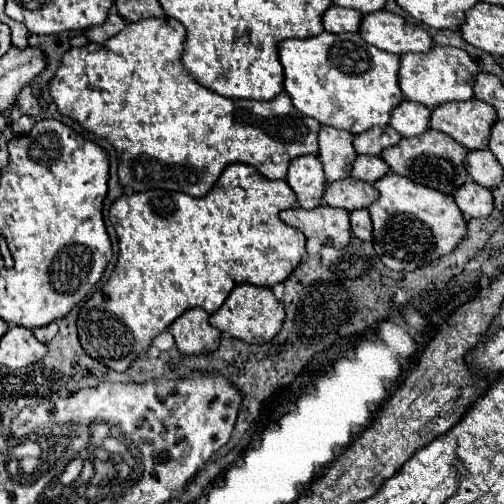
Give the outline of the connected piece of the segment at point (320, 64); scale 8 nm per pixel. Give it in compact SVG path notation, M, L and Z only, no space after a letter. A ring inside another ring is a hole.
M321 33L309 39L287 39L279 47L279 61L285 71L285 91L293 99L295 109L317 119L321 125L359 135L371 127L385 127L391 121L391 111L403 101L399 89L399 57L367 45L359 33Z

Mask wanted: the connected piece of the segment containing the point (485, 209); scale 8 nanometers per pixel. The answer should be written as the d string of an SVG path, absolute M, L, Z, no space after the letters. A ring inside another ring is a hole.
M473 181L465 183L459 187L459 191L455 191L455 203L459 205L459 209L463 211L463 215L467 219L471 217L489 217L495 209L493 205L493 193Z

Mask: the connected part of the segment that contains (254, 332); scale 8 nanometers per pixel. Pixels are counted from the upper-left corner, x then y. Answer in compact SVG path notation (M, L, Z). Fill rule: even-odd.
M239 285L231 291L225 305L209 317L209 323L217 331L221 331L233 339L239 339L239 341L245 341L251 345L261 345L261 343L271 341L281 331L283 317L285 317L283 305L281 305L281 301L277 301L273 297L271 289L255 287L255 285Z

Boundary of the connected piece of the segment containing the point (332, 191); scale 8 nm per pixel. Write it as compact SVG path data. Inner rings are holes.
M347 177L343 181L325 185L323 203L329 207L343 207L347 211L355 211L355 209L369 207L371 203L375 203L377 197L379 191L371 183Z

